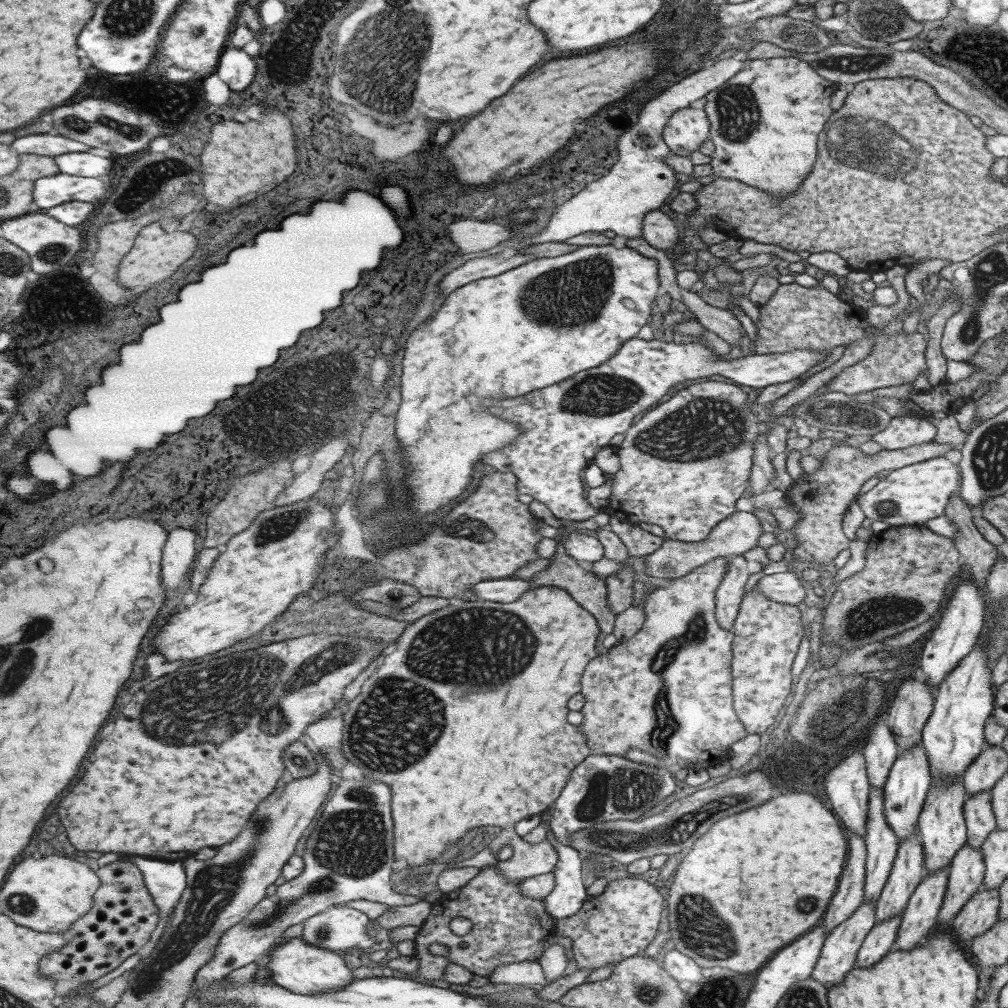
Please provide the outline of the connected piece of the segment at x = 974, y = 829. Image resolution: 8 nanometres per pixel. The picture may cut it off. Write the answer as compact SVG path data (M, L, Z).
M990 790L979 791L965 798L962 811L966 824L966 842L972 847L981 846L985 837L996 827L991 801Z

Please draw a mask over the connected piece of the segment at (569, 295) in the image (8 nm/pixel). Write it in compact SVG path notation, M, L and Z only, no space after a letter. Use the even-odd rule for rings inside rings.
M612 242L612 243L611 243L611 244L606 244L606 245L587 245L587 246L580 246L580 247L577 247L577 248L576 248L576 249L575 249L575 250L572 250L572 251L571 251L571 252L568 252L568 253L565 253L565 254L562 254L562 255L561 255L561 256L554 256L554 257L553 257L553 258L547 258L547 257L545 257L545 258L537 258L537 259L533 259L533 260L529 260L529 261L527 261L527 262L526 262L526 263L525 263L525 264L522 264L522 265L521 265L521 266L518 266L518 267L517 267L517 268L514 268L514 269L513 269L513 270L508 270L508 271L507 271L507 272L504 272L504 273L503 273L503 274L500 274L500 275L499 275L499 276L492 276L492 277L491 277L491 278L482 278L482 279L481 279L481 280L476 280L476 281L475 281L475 282L470 282L470 283L469 283L469 284L468 284L468 285L465 285L465 286L462 286L462 287L461 287L461 288L457 288L457 290L454 290L454 291L453 291L453 292L452 292L452 293L451 293L451 294L450 294L450 295L449 295L449 296L448 296L448 297L447 297L447 298L446 298L446 299L445 299L445 301L444 301L444 303L443 303L443 304L442 304L442 305L441 305L441 306L440 306L440 309L439 309L439 311L438 311L438 312L437 312L437 313L436 313L436 315L435 315L435 317L433 317L433 320L431 320L431 318L430 318L430 319L429 319L429 320L428 320L428 321L427 321L427 320L425 320L425 321L423 321L423 323L421 323L421 325L419 325L419 327L417 327L417 329L415 329L415 331L413 331L413 333L411 333L411 335L410 335L410 336L409 336L409 338L408 338L408 339L407 339L407 343L406 343L406 351L405 351L405 354L407 354L407 356L405 356L405 355L404 355L404 358L403 358L403 361L402 361L402 366L403 366L403 371L402 371L402 376L401 376L401 395L402 395L402 398L401 398L401 402L400 402L400 407L399 407L399 409L398 409L398 411L397 411L397 414L396 414L396 419L395 419L395 429L396 429L396 435L397 435L397 439L398 439L398 440L399 440L399 443L400 443L400 444L399 444L399 445L400 445L400 449L401 449L401 461L402 461L402 463L401 463L401 464L402 464L402 468L403 468L403 470L404 470L404 471L405 471L405 472L407 472L407 473L404 473L404 474L405 474L405 476L404 476L404 478L405 478L405 481L402 481L402 482L400 482L400 483L399 483L399 488L401 488L401 490L404 490L404 496L406 496L406 497L407 497L407 500L408 500L408 502L409 502L409 503L408 503L408 504L409 504L409 505L407 505L407 506L406 506L406 509L407 509L407 510L409 510L409 512L411 512L411 513L406 513L406 514L408 514L408 515L409 515L409 514L411 514L411 516L410 516L410 519L408 519L408 520L406 520L406 521L405 521L405 522L404 522L404 526L403 526L403 527L402 527L402 523L401 523L401 531L399 531L399 535L397 535L397 537L395 537L395 540L399 540L399 539L400 539L400 540L401 540L401 541L402 541L402 542L405 542L405 540L404 540L404 539L403 539L403 538L405 538L405 536L407 536L407 534L409 534L409 532L417 532L417 530L418 530L418 531L419 531L419 532L423 532L423 531L424 531L424 528L425 528L425 524L429 524L429 523L430 523L430 521L431 521L431 520L432 520L432 519L433 519L433 518L434 518L434 517L436 517L436 516L437 516L437 512L439 512L439 510L443 510L443 508L447 508L447 506L451 506L451 504L453 504L453 502L457 502L457 500L459 500L459 498L461 498L461 496L466 496L466 497L467 497L467 488L469 488L469 486L471 486L471 484L473 484L473 472L475 472L475 464L477 464L477 462L479 462L479 460L481 460L481 462L483 462L483 458L485 458L485 456L487 456L487 454L491 454L491 451L497 451L497 450L501 450L501 448L505 448L505 446L509 446L509 443L512 443L512 442L513 442L513 441L514 441L514 440L515 440L515 439L516 439L516 438L517 438L517 437L518 437L518 436L519 436L519 435L520 435L520 434L521 434L521 433L522 433L522 426L520 426L520 424L516 424L516 422L512 422L512 420L504 420L504 418L500 418L500 416L498 416L498 414L499 414L499 412L495 412L495 414L493 414L493 412L491 412L491 410L489 410L489 408L485 408L485 404L481 404L481 402L483 402L483 400L505 400L505 398L513 398L513 396L523 396L523 394L527 394L527 392L531 392L531 390L537 390L537 388L543 388L543 387L548 387L548 386L551 386L551 385L553 385L553 384L557 384L557 383L558 383L558 382L561 382L561 381L564 381L564 380L565 380L565 379L566 379L566 378L569 378L569 377L571 377L571 376L572 376L572 374L575 374L575 373L581 373L581 372L583 372L583 371L584 371L584 370L587 370L587 369L588 369L588 368L595 368L595 367L596 367L596 366L599 366L599 365L600 365L600 364L603 364L603 363L604 363L604 362L605 362L605 361L608 361L608 360L609 360L609 358L611 358L611 357L612 357L612 356L613 356L613 355L614 355L614 354L615 354L615 353L616 353L616 352L617 352L617 349L618 349L618 348L619 348L619 347L620 347L620 346L621 346L621 343L622 343L622 342L625 342L625 341L626 341L626 340L629 340L629 339L630 339L630 338L633 338L633 337L635 337L635 336L636 336L636 334L637 334L637 331L638 331L638 330L639 330L639 329L640 329L640 328L641 328L641 327L642 327L642 326L643 326L643 325L645 325L645 324L647 324L647 323L648 323L648 322L649 322L649 318L650 318L650 310L651 310L651 308L650 308L650 307L649 307L649 306L651 306L651 302L653 302L653 301L654 301L654 300L655 300L655 296L656 296L656 295L658 295L658 294L659 294L659 292L658 292L658 290L659 290L659 288L660 288L660 286L659 286L659 283L658 283L658 282L657 282L657 275L656 275L656 270L657 270L657 261L656 261L656 260L655 260L655 259L648 259L648 258L646 258L646 257L643 257L643 256L642 256L642 255L641 255L641 254L639 254L639 252L637 252L637 251L635 251L635 250L634 250L634 249L630 249L630 248L629 248L629 247L626 247L626 246L623 246L623 245L621 245L621 244L619 244L619 243L617 243L617 242ZM467 396L469 396L469 398L471 398L471 400L469 400L469 402L463 402L463 400L465 400L465 398L467 398Z

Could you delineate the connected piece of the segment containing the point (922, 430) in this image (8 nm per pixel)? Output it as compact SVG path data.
M913 416L891 417L888 425L871 439L881 450L899 450L934 440L936 428L931 422Z

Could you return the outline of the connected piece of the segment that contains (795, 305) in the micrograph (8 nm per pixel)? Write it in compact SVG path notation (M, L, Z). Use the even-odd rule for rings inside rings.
M795 281L780 284L765 304L758 308L758 312L757 322L754 323L754 354L783 353L804 348L833 350L874 334L865 310L839 300L822 283L810 288L800 286Z

